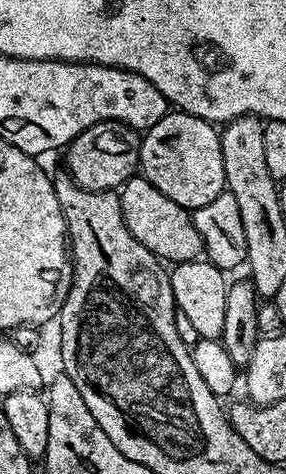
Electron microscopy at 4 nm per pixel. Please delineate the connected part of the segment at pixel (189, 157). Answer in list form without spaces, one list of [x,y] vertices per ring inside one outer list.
[[[169,111],[141,137],[141,175],[184,209],[193,211],[210,204],[226,188],[220,137],[213,123],[184,111]]]

